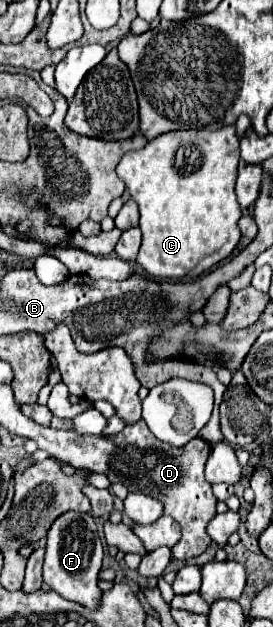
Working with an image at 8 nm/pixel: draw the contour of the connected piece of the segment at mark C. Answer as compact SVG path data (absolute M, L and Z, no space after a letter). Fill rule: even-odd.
M235 125L221 127L217 131L167 131L151 139L143 149L129 151L117 165L117 175L125 181L131 199L139 205L143 231L143 245L137 255L137 263L155 277L167 279L195 279L227 259L241 239L237 221L241 217L239 203L235 199L235 179L239 163L239 137Z

